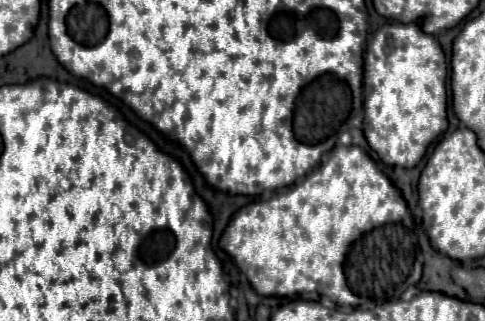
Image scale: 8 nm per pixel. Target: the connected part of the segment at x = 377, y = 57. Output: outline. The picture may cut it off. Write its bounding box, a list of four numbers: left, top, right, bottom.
[364,23,446,167]

